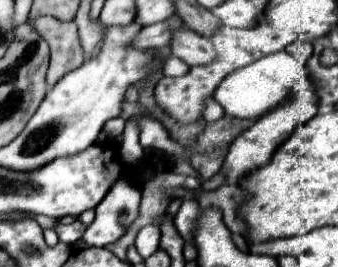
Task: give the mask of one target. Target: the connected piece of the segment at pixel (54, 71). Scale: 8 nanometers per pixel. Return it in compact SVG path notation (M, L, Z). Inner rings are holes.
M44 16L34 18L30 24L48 42L52 50L52 64L46 76L46 82L52 88L66 72L80 68L84 62L76 24L74 22L48 22L48 18Z

